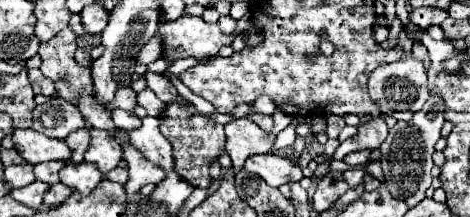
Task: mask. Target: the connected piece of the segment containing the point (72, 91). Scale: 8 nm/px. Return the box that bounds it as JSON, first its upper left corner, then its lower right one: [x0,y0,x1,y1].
[38,28,114,132]

